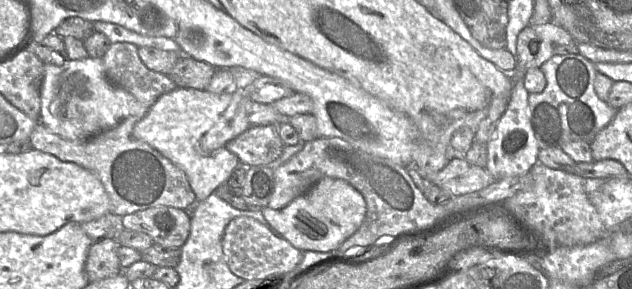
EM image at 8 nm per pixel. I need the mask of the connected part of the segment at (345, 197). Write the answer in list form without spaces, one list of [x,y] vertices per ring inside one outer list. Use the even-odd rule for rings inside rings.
[[[325,177],[305,194],[282,209],[262,208],[265,219],[295,248],[303,251],[336,252],[364,221],[366,202],[363,195],[345,180]]]

